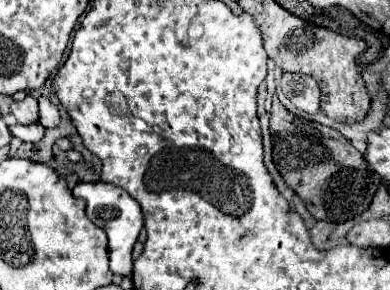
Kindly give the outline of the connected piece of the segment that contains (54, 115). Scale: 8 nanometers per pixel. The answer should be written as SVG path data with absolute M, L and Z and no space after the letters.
M39 97L39 123L43 127L57 127L59 121L61 121L59 109L47 97Z

